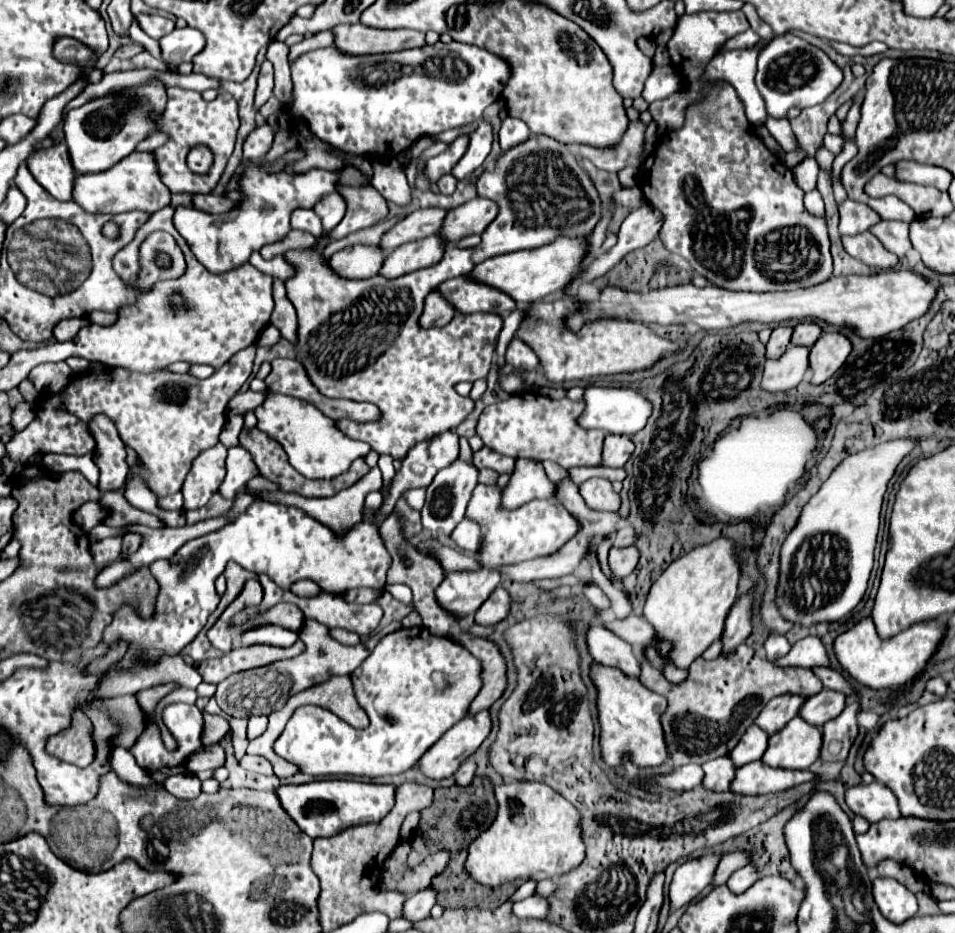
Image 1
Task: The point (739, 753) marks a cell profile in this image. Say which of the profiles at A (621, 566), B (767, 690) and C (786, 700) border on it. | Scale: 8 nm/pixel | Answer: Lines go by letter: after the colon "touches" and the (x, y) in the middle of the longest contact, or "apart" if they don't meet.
A: apart
B: touches (741, 738)
C: touches (762, 729)

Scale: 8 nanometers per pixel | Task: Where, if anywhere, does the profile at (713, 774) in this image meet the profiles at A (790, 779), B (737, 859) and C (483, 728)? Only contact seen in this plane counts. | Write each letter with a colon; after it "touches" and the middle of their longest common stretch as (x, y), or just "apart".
A: touches (733, 778)
B: apart
C: apart

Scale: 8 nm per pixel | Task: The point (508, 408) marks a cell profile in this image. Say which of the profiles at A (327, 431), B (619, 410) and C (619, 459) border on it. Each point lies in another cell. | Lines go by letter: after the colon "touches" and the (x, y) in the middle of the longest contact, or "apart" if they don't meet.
A: apart
B: touches (584, 427)
C: touches (602, 449)

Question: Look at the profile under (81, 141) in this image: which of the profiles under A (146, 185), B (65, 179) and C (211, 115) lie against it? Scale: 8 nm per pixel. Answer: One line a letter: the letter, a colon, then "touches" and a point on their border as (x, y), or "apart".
A: touches (108, 167)
B: touches (69, 157)
C: touches (164, 109)

